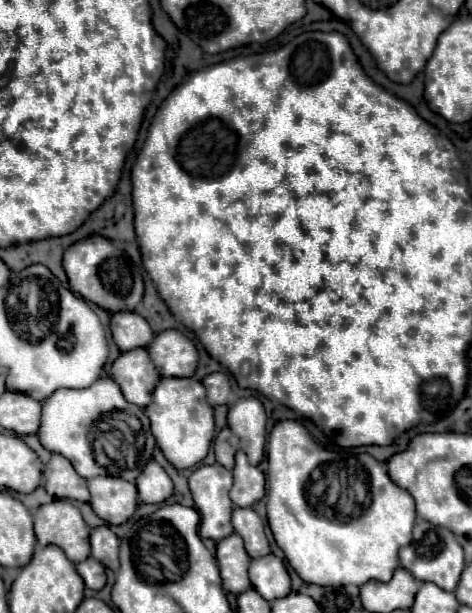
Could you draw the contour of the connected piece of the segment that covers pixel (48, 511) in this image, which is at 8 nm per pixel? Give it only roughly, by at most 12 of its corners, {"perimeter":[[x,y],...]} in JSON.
{"perimeter":[[54,500],[34,514],[40,546],[56,544],[74,564],[90,556],[78,506]]}

